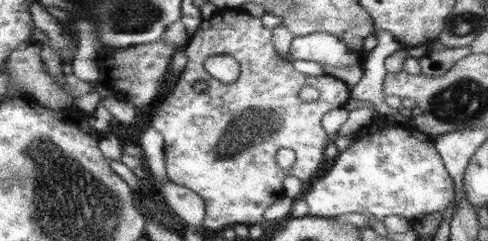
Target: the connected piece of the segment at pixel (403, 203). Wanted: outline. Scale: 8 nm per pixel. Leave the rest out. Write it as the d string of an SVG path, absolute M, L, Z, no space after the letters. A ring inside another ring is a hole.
M377 114L352 139L303 195L309 215L331 218L343 213L360 213L380 220L396 215L413 222L429 213L443 213L452 201L452 179L440 153L433 149L433 137L401 129L401 125L389 123L387 117Z

